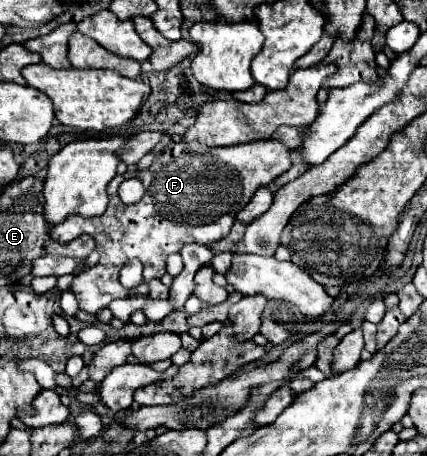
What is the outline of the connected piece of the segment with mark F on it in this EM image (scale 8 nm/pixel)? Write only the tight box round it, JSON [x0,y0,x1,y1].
[50,139,292,313]

